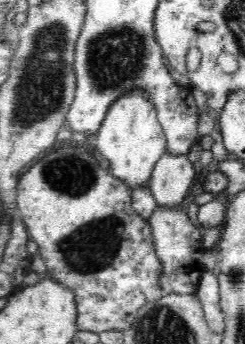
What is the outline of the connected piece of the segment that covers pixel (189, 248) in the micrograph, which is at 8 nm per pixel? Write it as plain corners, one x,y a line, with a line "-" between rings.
156,206
149,218
149,225
154,238
155,251
162,265
160,282
163,294
169,295
171,292
177,292
181,295
196,295
201,279
198,274
201,271
198,260
207,252
207,249
203,244
202,230
193,219
193,215
182,212
182,209

